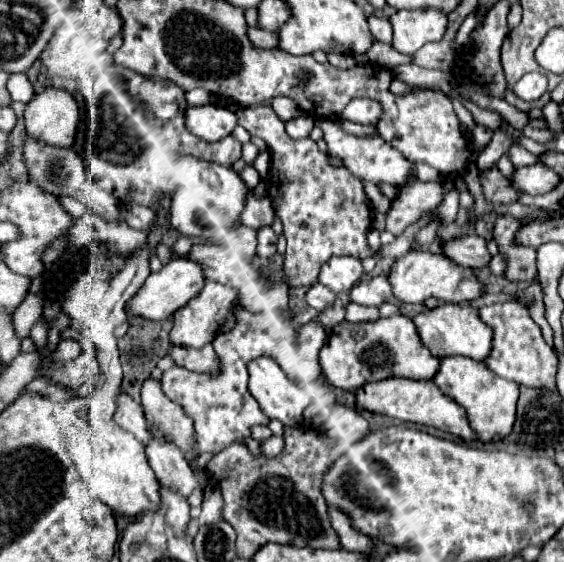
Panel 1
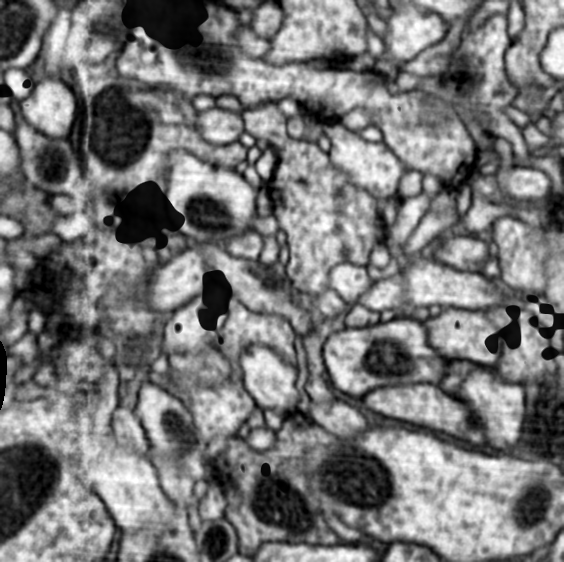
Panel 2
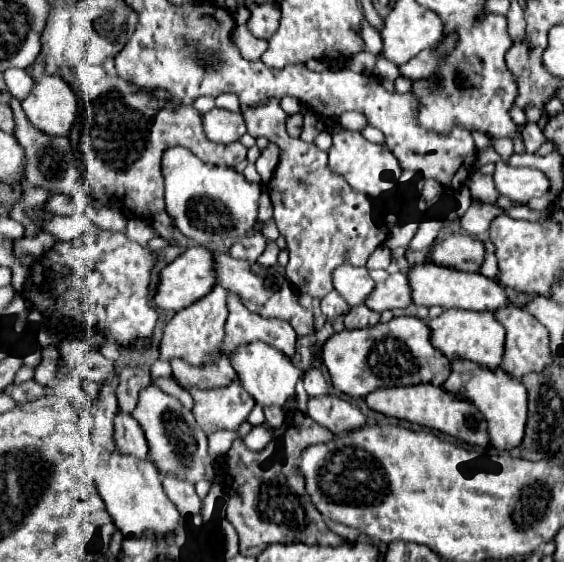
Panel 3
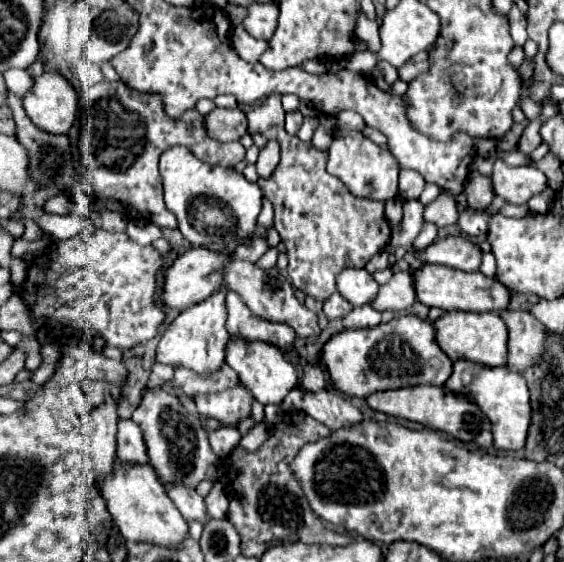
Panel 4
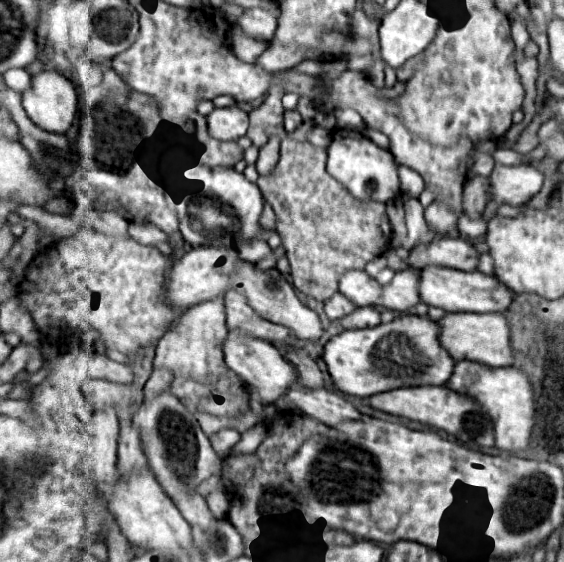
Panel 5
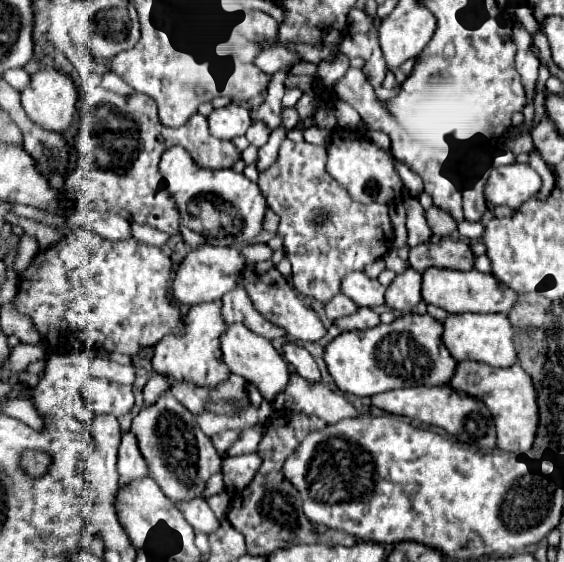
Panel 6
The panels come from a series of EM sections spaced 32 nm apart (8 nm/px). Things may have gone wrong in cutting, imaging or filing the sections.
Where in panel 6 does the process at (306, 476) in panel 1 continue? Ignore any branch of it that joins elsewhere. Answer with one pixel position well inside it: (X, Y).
(269, 513)

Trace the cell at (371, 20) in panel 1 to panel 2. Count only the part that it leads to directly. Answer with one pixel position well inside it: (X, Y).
(379, 27)

